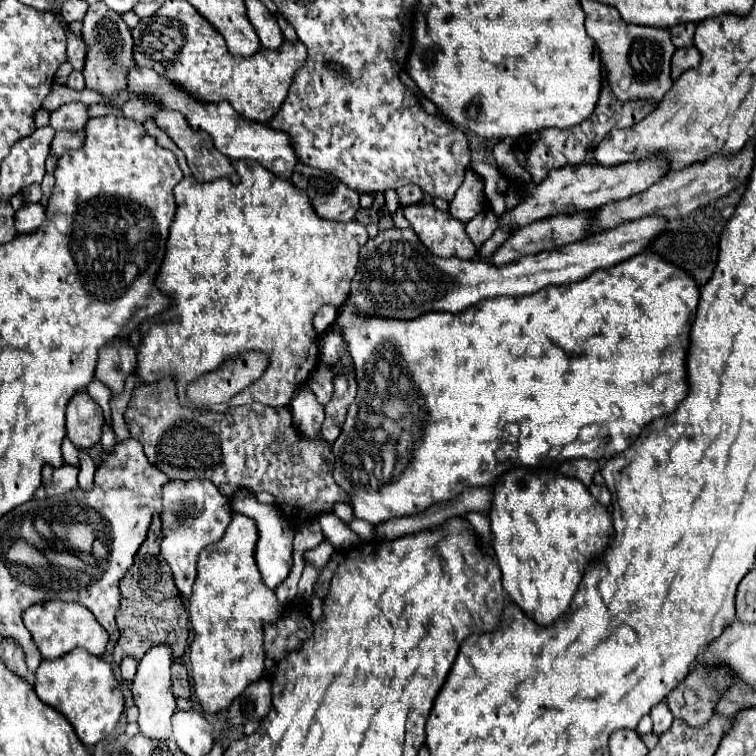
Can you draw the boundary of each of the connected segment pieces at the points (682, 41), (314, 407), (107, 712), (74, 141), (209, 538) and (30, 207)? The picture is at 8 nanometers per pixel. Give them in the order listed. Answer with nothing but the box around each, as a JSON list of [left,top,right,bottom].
[[670,25,696,47],[290,385,324,437],[34,649,124,747],[50,129,84,157],[162,479,232,601],[16,203,46,235]]

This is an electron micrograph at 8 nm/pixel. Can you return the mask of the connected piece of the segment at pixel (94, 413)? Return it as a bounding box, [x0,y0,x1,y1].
[66,391,104,449]

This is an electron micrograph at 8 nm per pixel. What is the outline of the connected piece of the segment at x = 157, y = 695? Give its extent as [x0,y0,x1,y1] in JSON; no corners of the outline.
[132,645,176,739]

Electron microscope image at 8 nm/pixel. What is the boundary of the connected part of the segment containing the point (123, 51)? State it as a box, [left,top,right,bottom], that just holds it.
[82,1,136,105]

